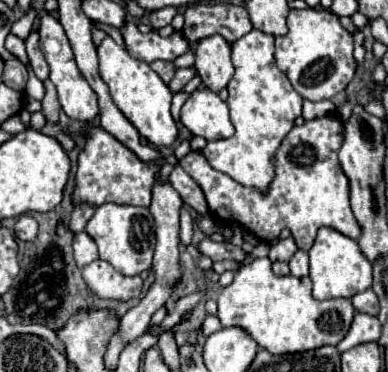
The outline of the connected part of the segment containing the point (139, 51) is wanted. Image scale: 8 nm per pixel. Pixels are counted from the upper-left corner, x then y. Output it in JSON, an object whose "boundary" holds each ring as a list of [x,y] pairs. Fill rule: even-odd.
{"boundary":[[[125,22],[125,26],[121,26],[119,32],[123,36],[125,50],[133,58],[143,60],[147,64],[151,64],[153,60],[175,60],[177,56],[189,50],[187,40],[177,32],[173,32],[169,38],[159,36],[155,30],[143,34],[135,26],[135,22]]]}

